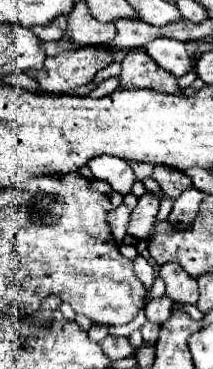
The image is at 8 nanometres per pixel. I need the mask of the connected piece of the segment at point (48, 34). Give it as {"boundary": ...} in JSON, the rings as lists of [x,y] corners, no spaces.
{"boundary":[[[59,16],[59,18],[53,18],[49,24],[45,24],[45,26],[35,26],[35,28],[31,28],[31,30],[33,30],[33,34],[35,34],[37,38],[41,38],[41,40],[53,40],[53,42],[57,42],[57,40],[63,36],[65,26],[67,26],[67,16]]]}

